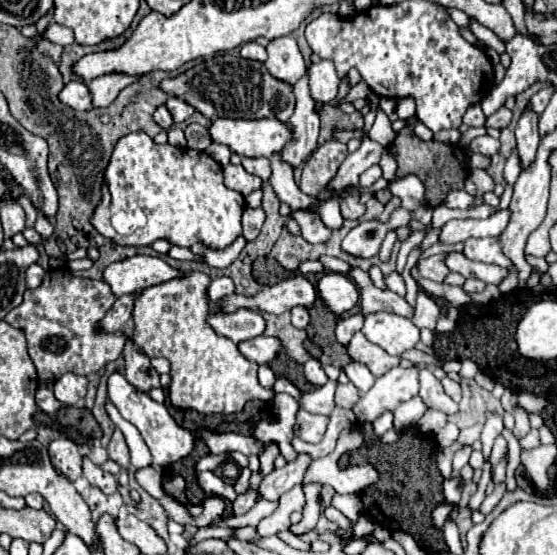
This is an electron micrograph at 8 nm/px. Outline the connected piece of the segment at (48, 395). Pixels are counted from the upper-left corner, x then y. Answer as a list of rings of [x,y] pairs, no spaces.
[[[41,385],[41,387],[37,389],[37,405],[39,405],[39,409],[43,409],[43,411],[45,411],[47,415],[51,415],[51,417],[55,417],[57,411],[63,407],[63,403],[59,403],[59,401],[55,399],[53,389],[47,387],[47,385]]]

